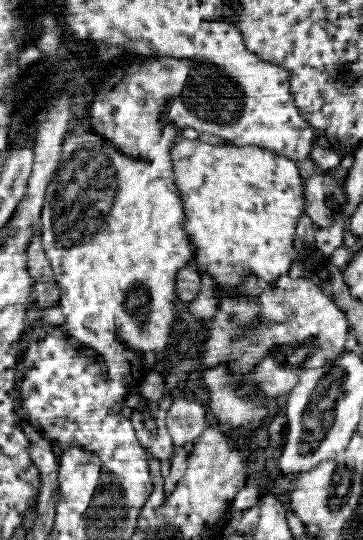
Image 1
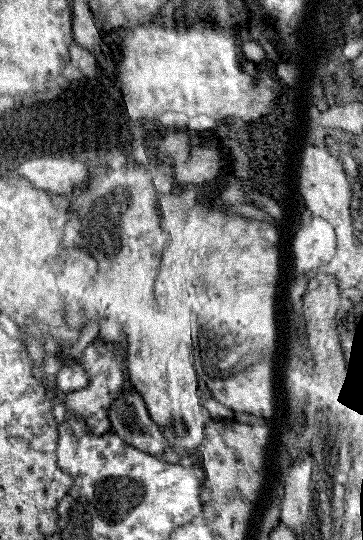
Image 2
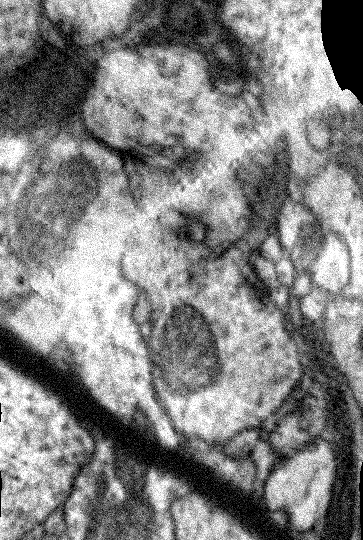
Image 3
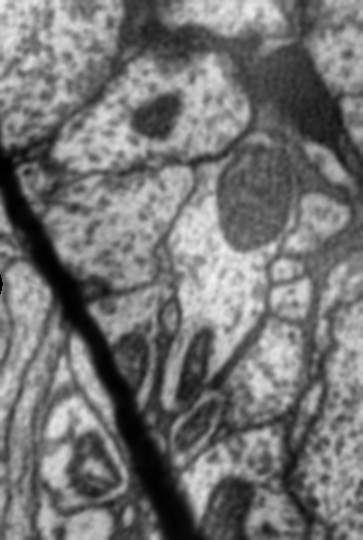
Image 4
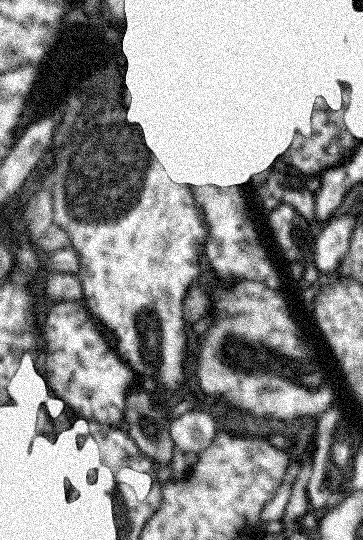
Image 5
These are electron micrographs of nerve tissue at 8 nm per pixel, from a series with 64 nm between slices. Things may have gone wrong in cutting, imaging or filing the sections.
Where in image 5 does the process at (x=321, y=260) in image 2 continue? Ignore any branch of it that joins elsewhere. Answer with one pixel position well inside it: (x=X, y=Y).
(x=332, y=246)

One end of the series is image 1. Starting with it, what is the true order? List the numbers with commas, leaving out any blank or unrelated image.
1, 5, 4, 3, 2

